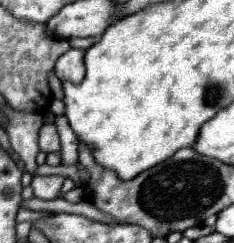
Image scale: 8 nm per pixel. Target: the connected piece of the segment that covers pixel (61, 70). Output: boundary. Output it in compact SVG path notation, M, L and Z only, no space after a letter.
M68 50L66 54L62 54L56 62L56 68L54 68L56 76L60 82L72 82L72 84L78 84L84 80L84 74L86 74L86 66L84 66L84 50Z

